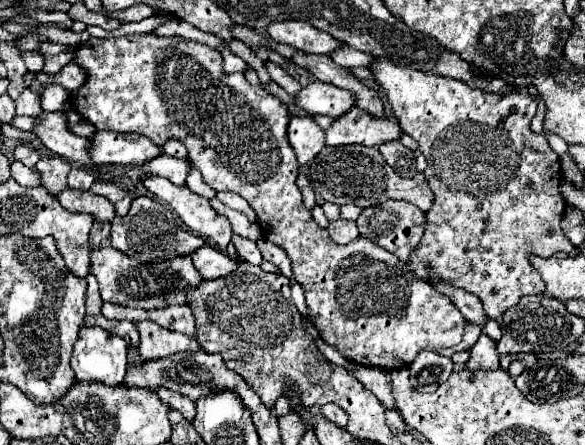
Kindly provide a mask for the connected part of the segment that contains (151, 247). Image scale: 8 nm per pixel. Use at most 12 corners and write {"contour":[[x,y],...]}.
{"contour":[[162,200],[112,220],[112,248],[138,262],[192,254],[204,238]]}

